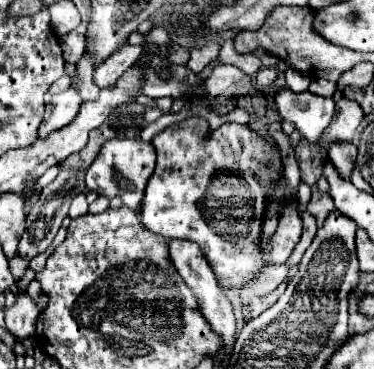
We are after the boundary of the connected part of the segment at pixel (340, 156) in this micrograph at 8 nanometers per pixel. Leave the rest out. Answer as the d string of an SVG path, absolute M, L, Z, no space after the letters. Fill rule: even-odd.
M332 141L328 147L328 157L330 161L336 165L336 169L340 171L342 177L348 177L350 171L354 169L354 161L356 161L356 145L348 143L340 143L340 141Z

